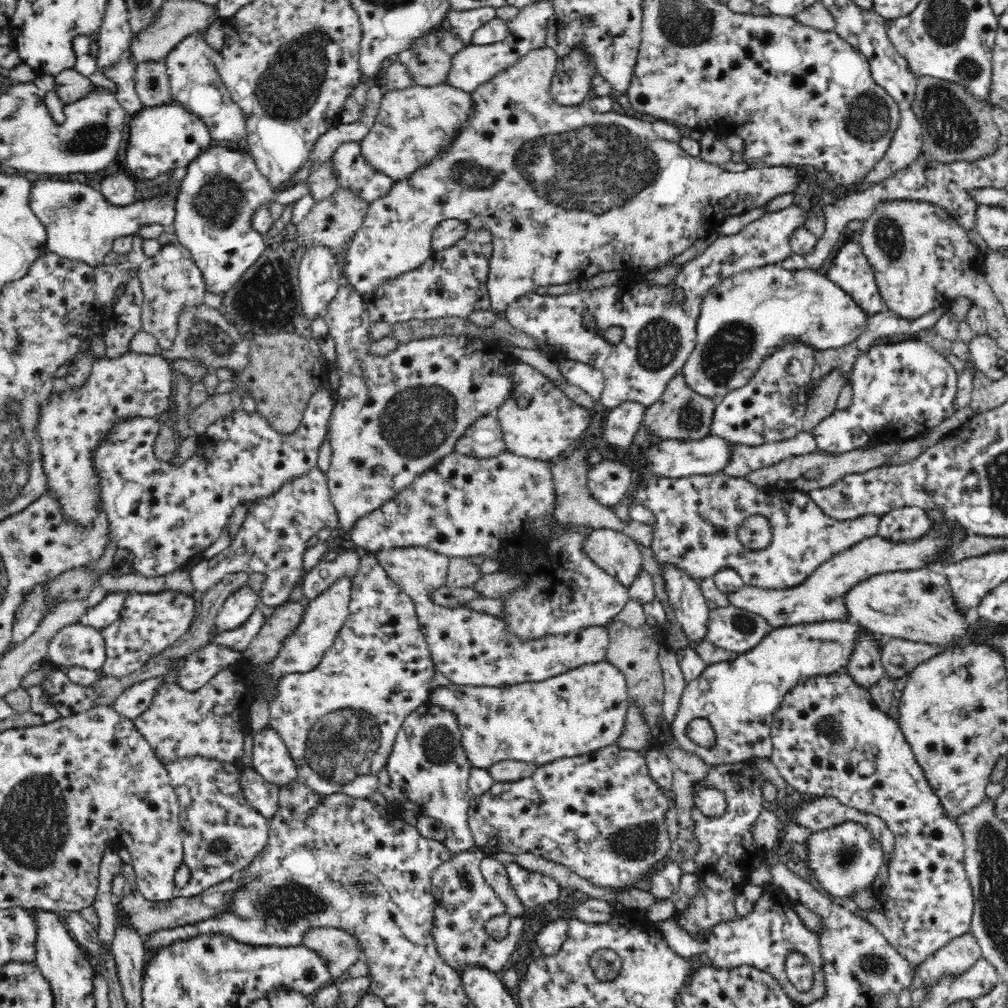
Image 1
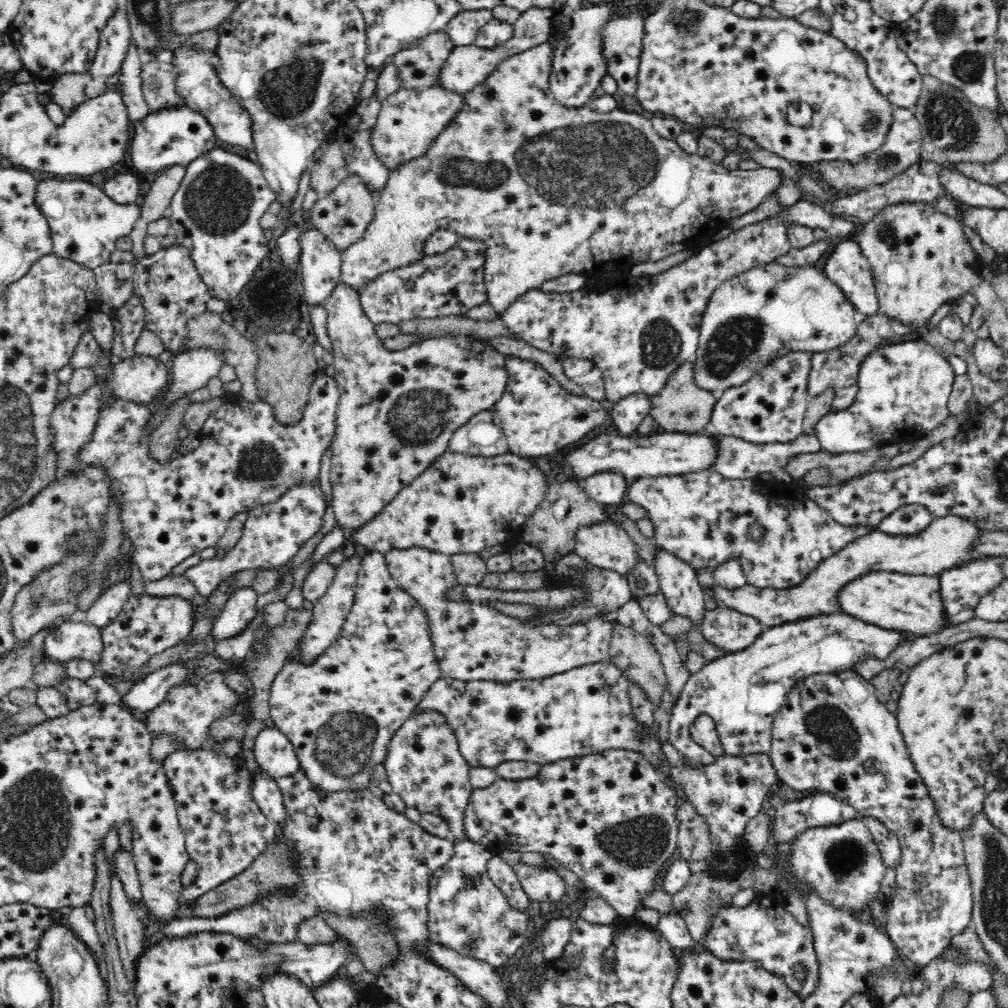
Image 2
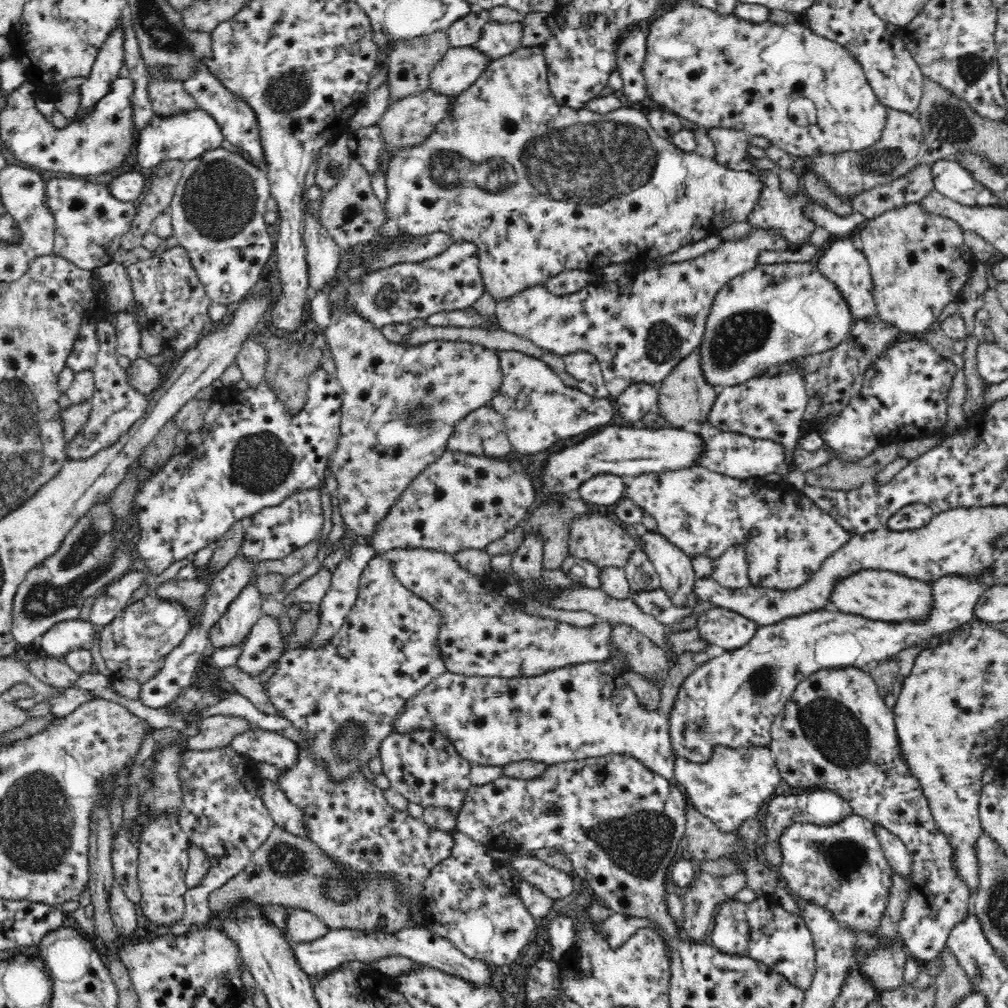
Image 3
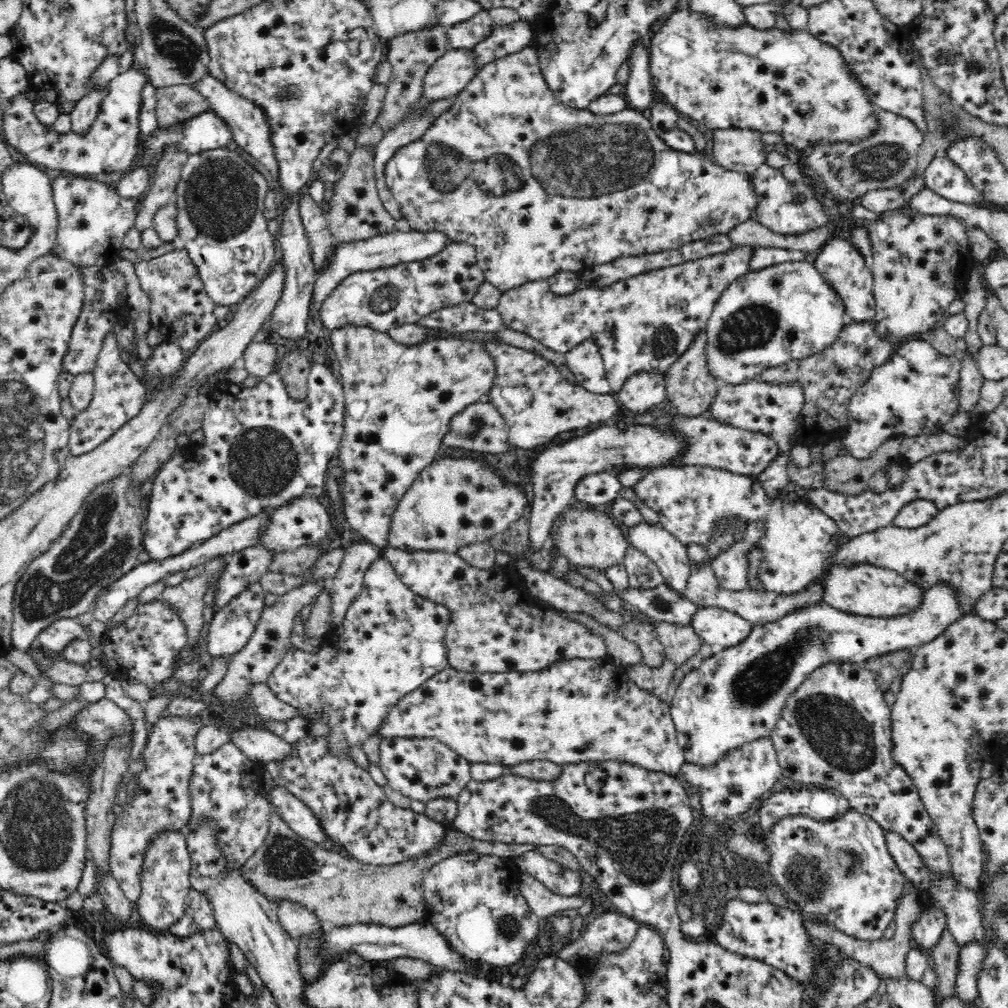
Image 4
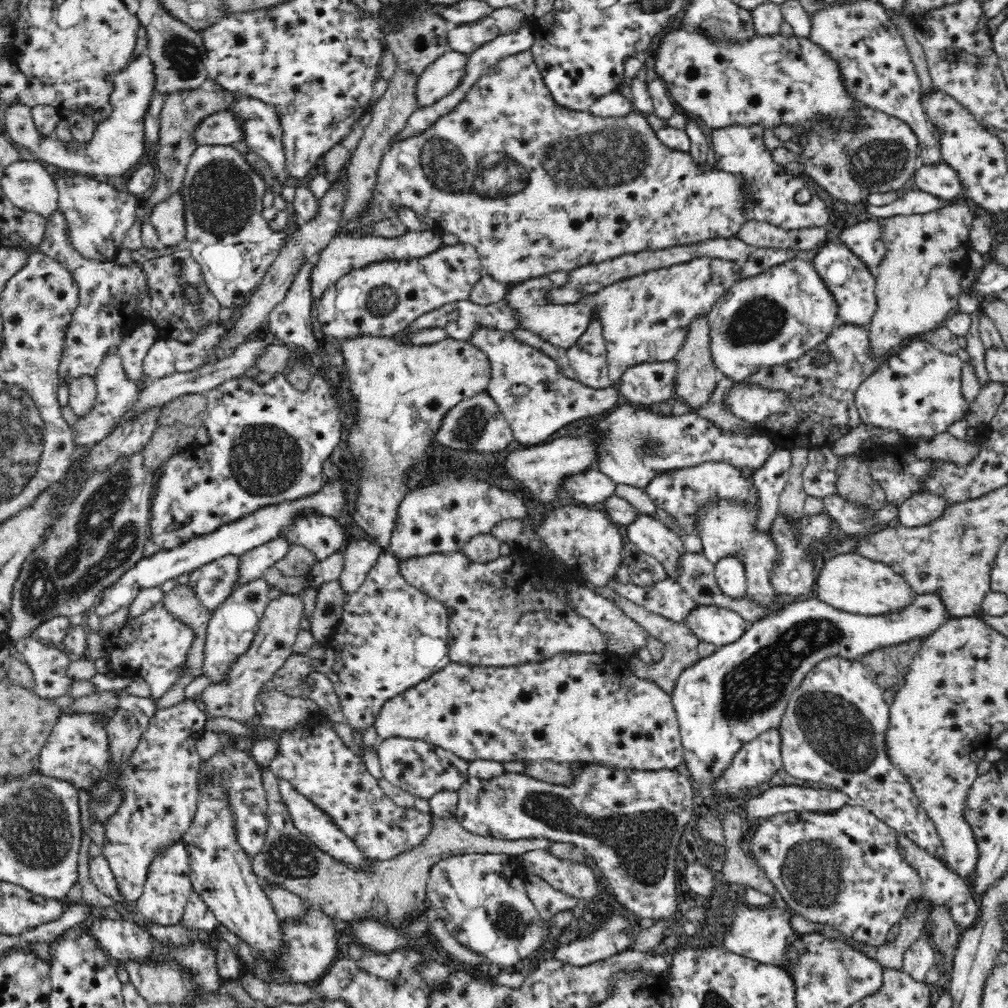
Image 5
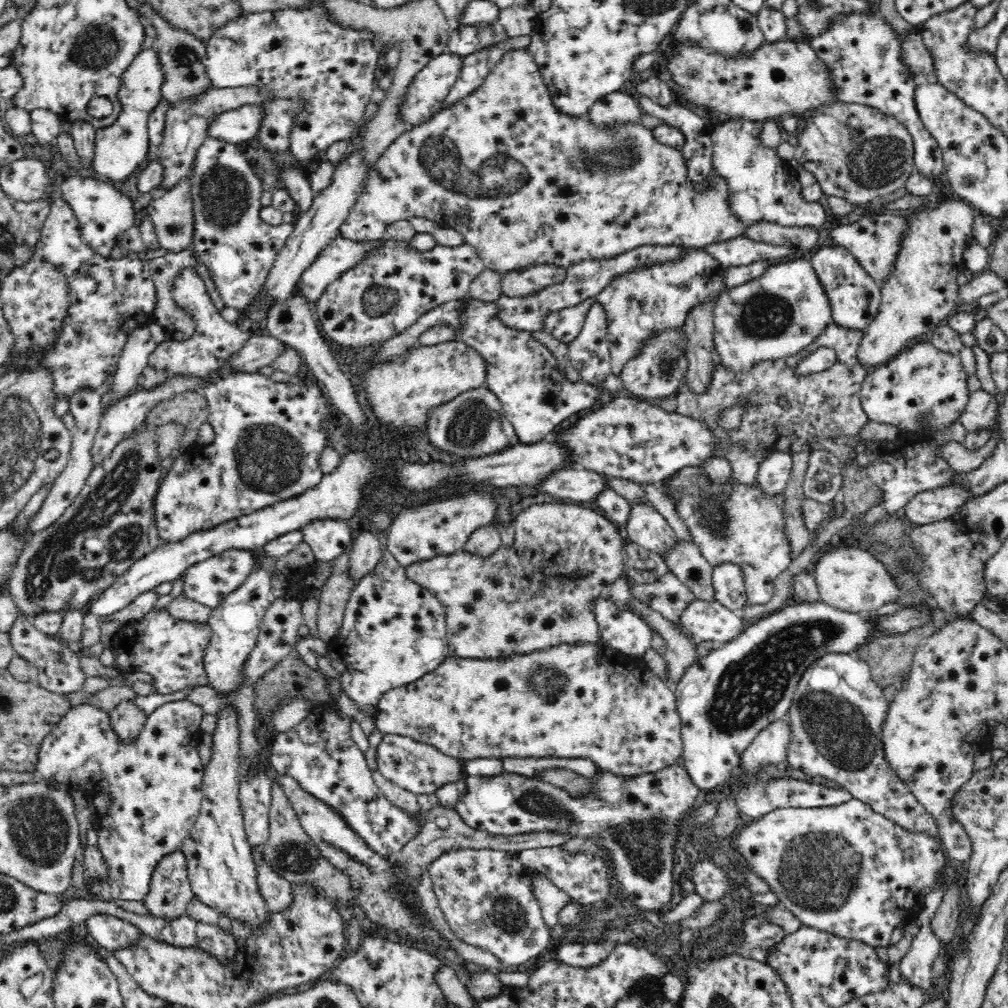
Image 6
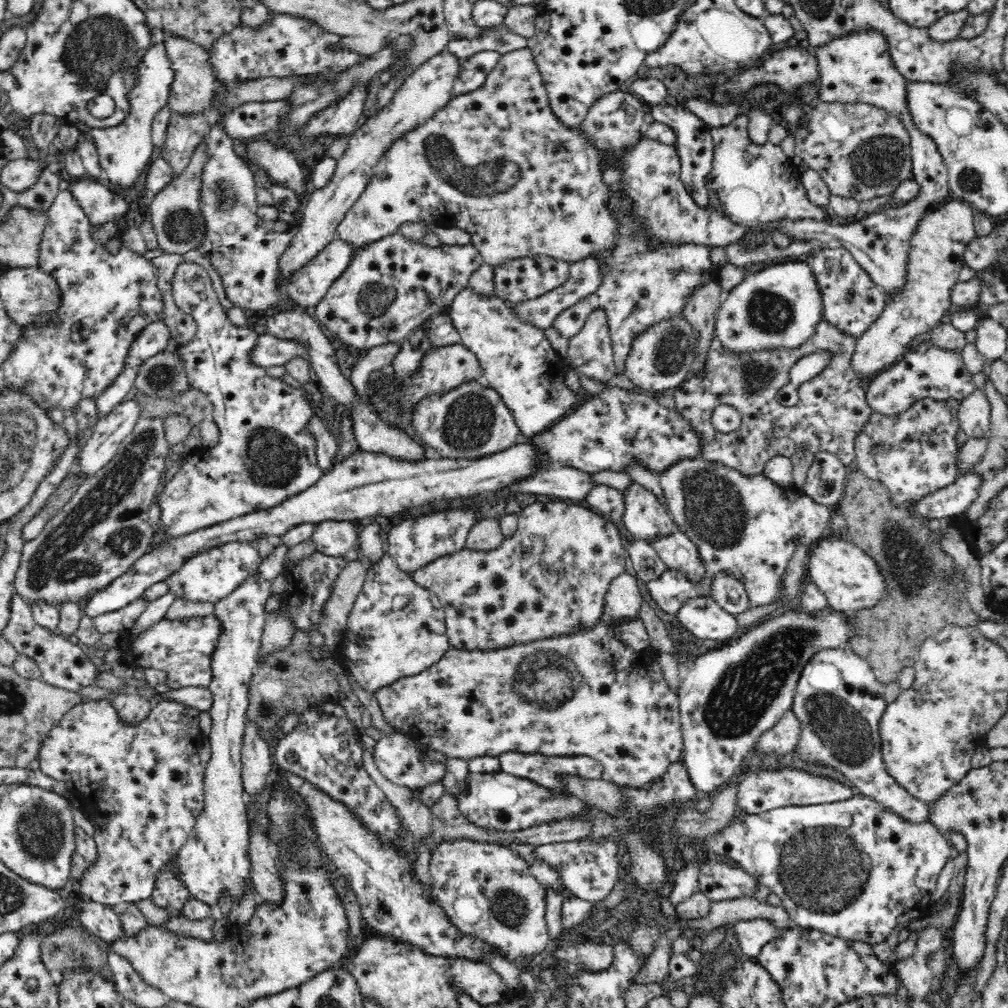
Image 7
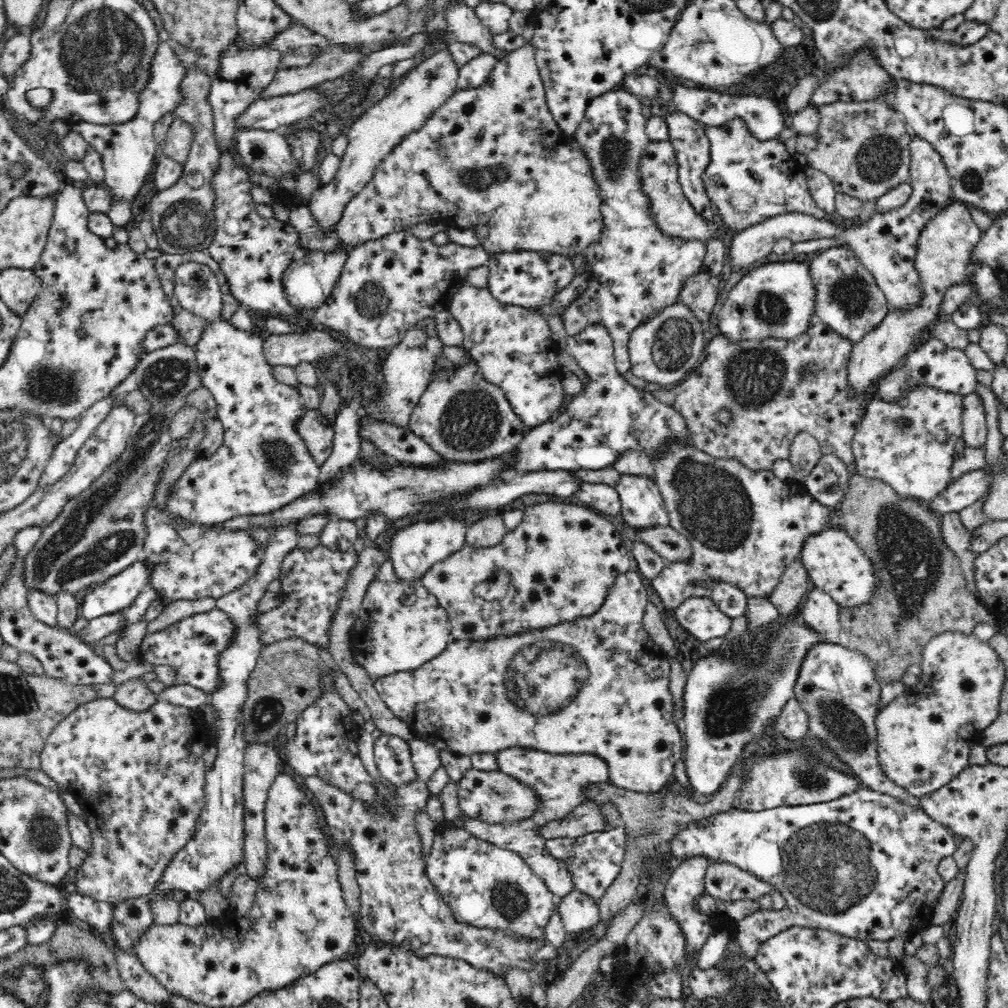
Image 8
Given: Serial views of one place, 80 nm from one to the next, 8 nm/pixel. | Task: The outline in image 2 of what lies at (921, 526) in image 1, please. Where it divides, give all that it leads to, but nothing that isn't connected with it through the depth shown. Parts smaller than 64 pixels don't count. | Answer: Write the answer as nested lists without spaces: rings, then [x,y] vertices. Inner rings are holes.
[[[906,505],[880,520],[876,530],[890,535],[917,535],[934,519],[934,515],[920,505]]]

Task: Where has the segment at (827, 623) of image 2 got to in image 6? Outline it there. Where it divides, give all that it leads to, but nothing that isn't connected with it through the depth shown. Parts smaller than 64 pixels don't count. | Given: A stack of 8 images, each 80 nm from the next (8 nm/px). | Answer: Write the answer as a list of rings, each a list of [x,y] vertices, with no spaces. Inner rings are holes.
[[[802,601],[794,606],[786,603],[774,613],[750,622],[745,632],[731,642],[700,654],[700,658],[687,668],[673,688],[681,724],[684,767],[692,782],[711,794],[727,783],[730,772],[740,762],[740,754],[750,746],[756,735],[772,723],[787,718],[797,684],[814,662],[826,654],[855,655],[862,646],[870,644],[880,634],[900,636],[910,630],[918,630],[932,620],[932,610],[936,607],[926,603],[912,605],[894,614],[873,617],[872,614],[843,612],[822,601]]]

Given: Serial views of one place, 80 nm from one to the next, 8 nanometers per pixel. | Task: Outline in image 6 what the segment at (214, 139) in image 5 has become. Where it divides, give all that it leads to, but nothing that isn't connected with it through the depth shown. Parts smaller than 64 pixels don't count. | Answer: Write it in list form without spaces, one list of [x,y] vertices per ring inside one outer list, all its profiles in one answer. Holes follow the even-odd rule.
[[[254,105],[223,112],[209,123],[207,138],[222,140],[233,145],[243,145],[255,138],[262,118],[261,108]]]

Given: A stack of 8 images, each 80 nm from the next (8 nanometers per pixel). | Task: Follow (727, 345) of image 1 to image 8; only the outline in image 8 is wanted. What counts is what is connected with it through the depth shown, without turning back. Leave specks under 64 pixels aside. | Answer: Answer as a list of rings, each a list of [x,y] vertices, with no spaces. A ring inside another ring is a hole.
[[[769,258],[757,268],[752,268],[729,292],[728,297],[718,312],[718,327],[720,335],[732,343],[740,341],[761,341],[766,339],[797,339],[805,335],[816,320],[815,314],[815,286],[810,276],[809,263],[806,259]]]

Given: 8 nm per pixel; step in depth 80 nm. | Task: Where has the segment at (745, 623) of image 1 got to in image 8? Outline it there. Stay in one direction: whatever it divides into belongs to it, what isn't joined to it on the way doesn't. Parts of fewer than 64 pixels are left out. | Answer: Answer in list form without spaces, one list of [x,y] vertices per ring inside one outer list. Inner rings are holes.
[[[710,598],[687,599],[675,610],[678,622],[698,641],[725,638],[731,631],[732,619],[721,612]]]

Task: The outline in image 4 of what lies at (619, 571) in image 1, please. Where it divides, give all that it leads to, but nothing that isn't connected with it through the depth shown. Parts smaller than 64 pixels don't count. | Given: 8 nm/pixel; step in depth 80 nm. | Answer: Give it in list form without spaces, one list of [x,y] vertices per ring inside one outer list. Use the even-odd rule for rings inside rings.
[[[568,508],[553,522],[550,538],[555,540],[559,552],[571,562],[582,567],[592,567],[604,573],[614,565],[622,564],[630,546],[627,537],[613,517],[597,510]]]

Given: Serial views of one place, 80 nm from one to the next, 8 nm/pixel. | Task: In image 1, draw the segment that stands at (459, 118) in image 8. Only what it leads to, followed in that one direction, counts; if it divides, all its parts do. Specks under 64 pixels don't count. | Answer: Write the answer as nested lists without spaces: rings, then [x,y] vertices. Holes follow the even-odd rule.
[[[550,47],[539,48],[523,56],[514,66],[501,72],[487,83],[481,84],[478,90],[472,92],[474,101],[474,116],[468,120],[466,128],[460,132],[460,136],[454,139],[449,146],[450,150],[436,160],[432,160],[430,166],[422,168],[420,172],[414,172],[409,179],[393,183],[389,195],[376,199],[366,208],[362,227],[353,235],[343,266],[343,273],[349,278],[350,286],[354,287],[361,295],[380,290],[381,284],[387,283],[404,273],[419,269],[426,259],[431,256],[431,244],[433,233],[438,224],[446,220],[456,218],[466,221],[470,225],[469,231],[478,231],[480,228],[488,229],[493,237],[493,255],[489,260],[489,273],[487,289],[491,308],[503,312],[514,300],[534,291],[538,286],[560,285],[583,281],[597,274],[618,271],[624,264],[632,264],[634,267],[645,270],[656,270],[671,262],[676,256],[680,256],[698,240],[709,238],[716,233],[724,220],[747,213],[752,209],[766,206],[777,196],[793,193],[801,183],[802,176],[798,167],[770,167],[751,168],[744,172],[727,172],[716,164],[703,161],[700,157],[694,158],[687,154],[679,143],[670,142],[658,138],[654,133],[653,124],[638,120],[636,117],[621,116],[615,111],[597,113],[587,105],[576,107],[564,107],[557,105],[551,96],[551,78],[554,76],[556,64],[558,64],[556,52]]]

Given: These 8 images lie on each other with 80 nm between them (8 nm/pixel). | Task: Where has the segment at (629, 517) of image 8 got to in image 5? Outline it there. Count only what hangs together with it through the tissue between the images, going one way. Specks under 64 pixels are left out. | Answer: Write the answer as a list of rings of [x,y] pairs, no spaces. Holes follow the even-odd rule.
[[[639,513],[635,521],[632,521],[627,526],[627,533],[629,542],[636,545],[637,550],[645,552],[646,554],[656,557],[656,560],[662,564],[665,569],[665,574],[668,580],[679,582],[682,578],[680,574],[680,557],[686,553],[683,542],[680,540],[679,535],[674,532],[666,524],[650,515]]]

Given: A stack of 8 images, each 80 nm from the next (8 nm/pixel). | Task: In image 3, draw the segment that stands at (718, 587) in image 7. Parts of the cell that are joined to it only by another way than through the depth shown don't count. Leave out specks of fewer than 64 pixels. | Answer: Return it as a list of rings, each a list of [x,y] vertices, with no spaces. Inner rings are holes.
[[[730,547],[713,562],[711,578],[725,588],[740,589],[751,586],[746,553],[742,547]]]

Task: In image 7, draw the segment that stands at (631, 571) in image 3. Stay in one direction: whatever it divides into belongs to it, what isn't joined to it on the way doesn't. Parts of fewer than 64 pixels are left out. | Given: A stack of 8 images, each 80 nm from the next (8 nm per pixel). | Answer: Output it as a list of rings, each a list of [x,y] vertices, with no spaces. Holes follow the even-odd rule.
[[[633,540],[626,549],[632,561],[635,578],[644,583],[658,580],[664,572],[669,570],[656,549],[646,541]]]

